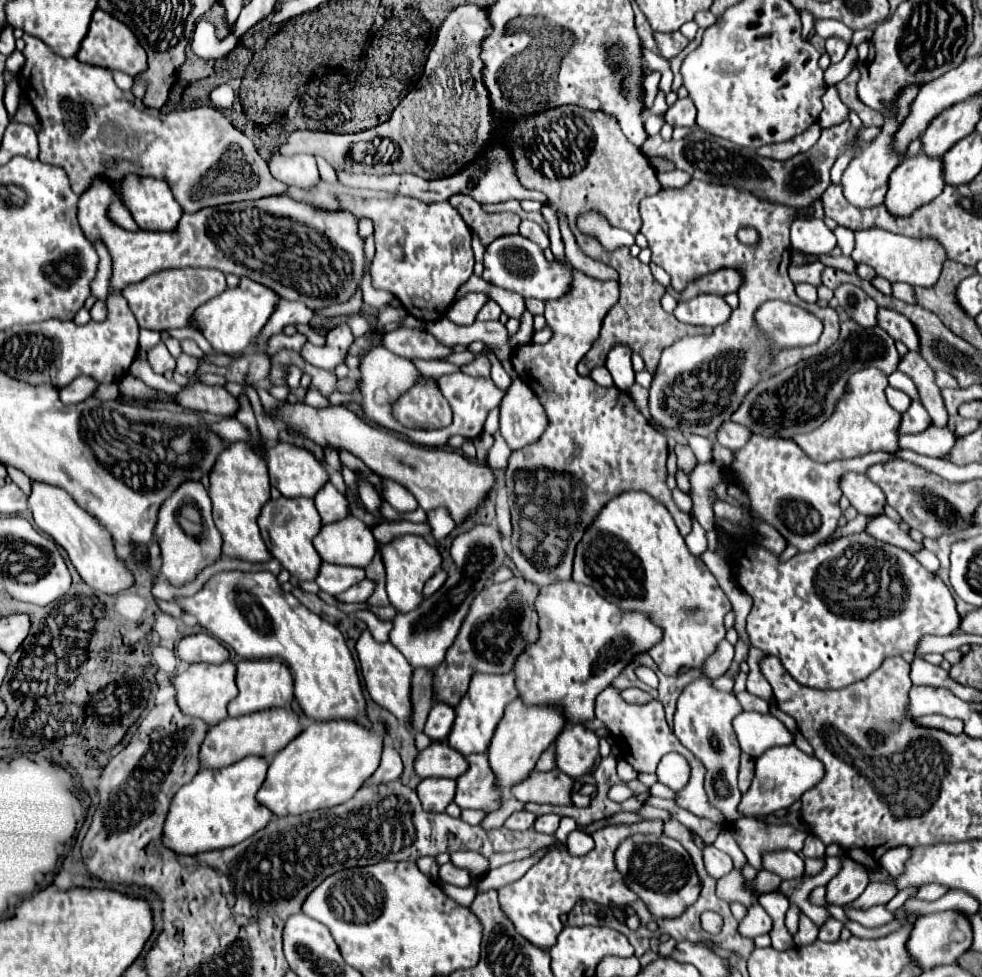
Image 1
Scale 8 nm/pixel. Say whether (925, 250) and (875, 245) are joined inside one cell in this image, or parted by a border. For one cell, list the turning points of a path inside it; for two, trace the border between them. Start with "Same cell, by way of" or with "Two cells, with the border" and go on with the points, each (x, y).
Same cell, by way of (900, 248)

